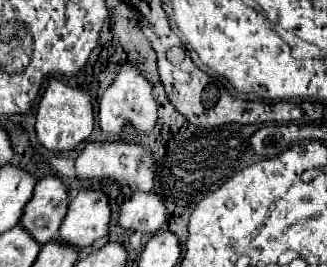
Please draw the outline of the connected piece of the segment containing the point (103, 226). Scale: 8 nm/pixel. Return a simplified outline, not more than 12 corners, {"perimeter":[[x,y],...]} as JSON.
{"perimeter":[[80,190],[60,240],[84,250],[108,232],[110,200]]}

